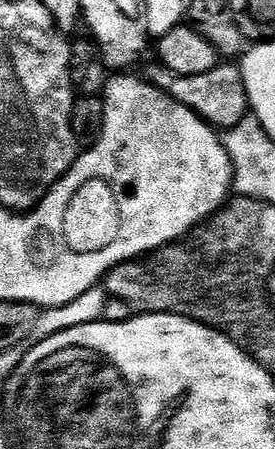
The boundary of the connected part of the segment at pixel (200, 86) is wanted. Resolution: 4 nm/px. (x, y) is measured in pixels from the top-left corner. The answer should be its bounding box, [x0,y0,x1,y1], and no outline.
[146,61,249,129]

